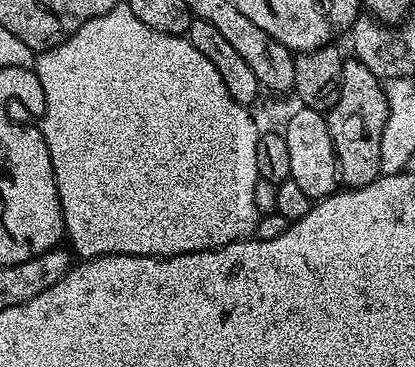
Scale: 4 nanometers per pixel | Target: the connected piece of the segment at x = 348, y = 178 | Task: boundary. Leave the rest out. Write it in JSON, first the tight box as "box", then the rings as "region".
{"box":[326,59,389,189],"region":[[[344,59],[341,94],[326,117],[333,138],[335,161],[339,164],[339,178],[348,189],[365,186],[381,175],[381,134],[385,134],[389,114],[383,85],[384,81],[359,60]]]}

